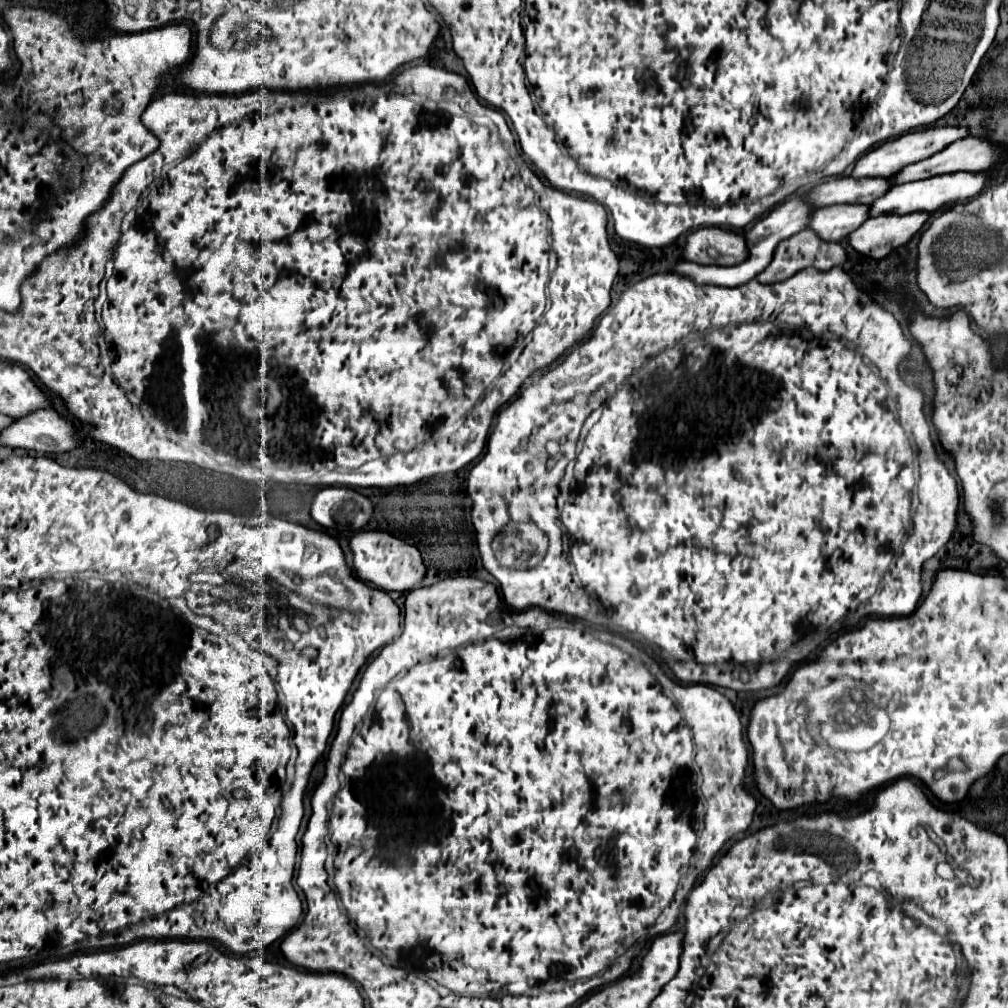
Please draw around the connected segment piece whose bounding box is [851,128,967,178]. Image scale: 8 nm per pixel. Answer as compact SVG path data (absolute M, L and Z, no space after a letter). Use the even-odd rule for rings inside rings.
M927 128L927 130L915 130L915 132L907 132L895 140L889 140L873 150L869 150L867 154L863 154L857 162L855 168L851 172L853 178L891 178L893 174L897 174L901 168L905 168L907 164L925 160L933 154L937 154L939 150L943 150L945 146L949 146L951 142L965 138L967 130L965 128Z

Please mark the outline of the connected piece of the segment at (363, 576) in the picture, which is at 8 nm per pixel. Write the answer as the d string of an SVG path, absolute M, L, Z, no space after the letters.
M359 530L349 538L349 548L353 552L353 572L357 574L357 578L385 592L413 590L425 576L425 564L419 550L393 534L379 530Z

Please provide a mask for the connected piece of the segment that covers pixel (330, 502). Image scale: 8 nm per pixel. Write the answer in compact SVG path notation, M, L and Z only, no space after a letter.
M343 486L319 490L311 504L311 518L325 528L341 526L341 530L359 530L369 522L371 514L373 506L369 498Z

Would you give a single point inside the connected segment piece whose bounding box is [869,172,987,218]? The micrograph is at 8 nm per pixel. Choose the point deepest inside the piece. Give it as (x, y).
(928, 196)

